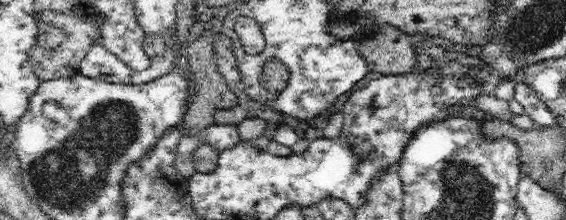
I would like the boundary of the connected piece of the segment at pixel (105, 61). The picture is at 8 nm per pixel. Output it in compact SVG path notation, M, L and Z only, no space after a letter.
M101 39L91 46L80 64L81 74L91 78L101 78L107 82L125 83L133 71L135 70L109 52L102 45Z

